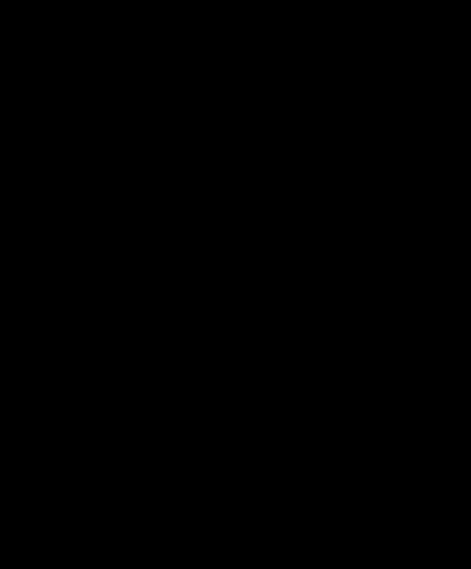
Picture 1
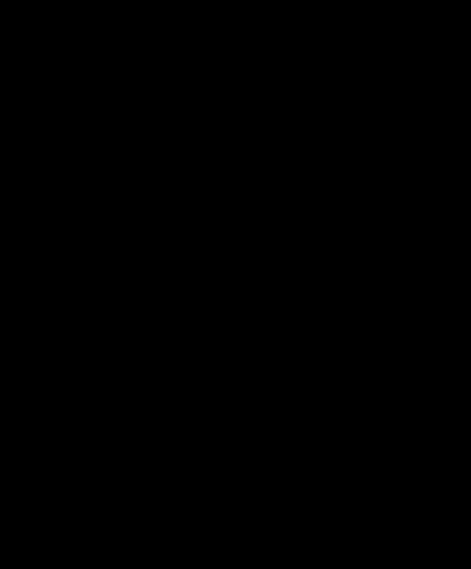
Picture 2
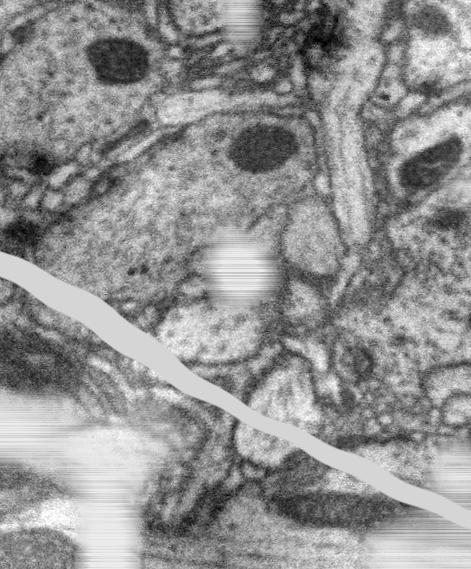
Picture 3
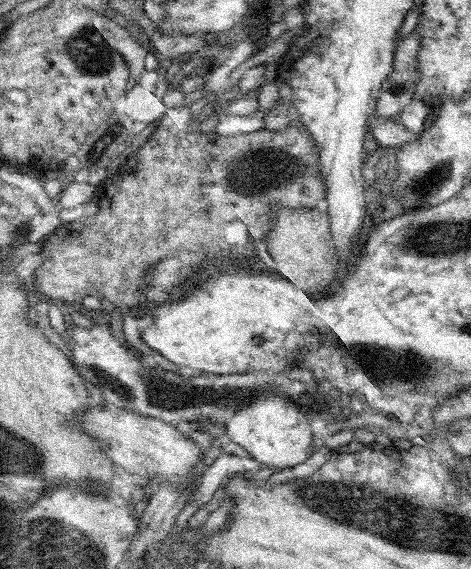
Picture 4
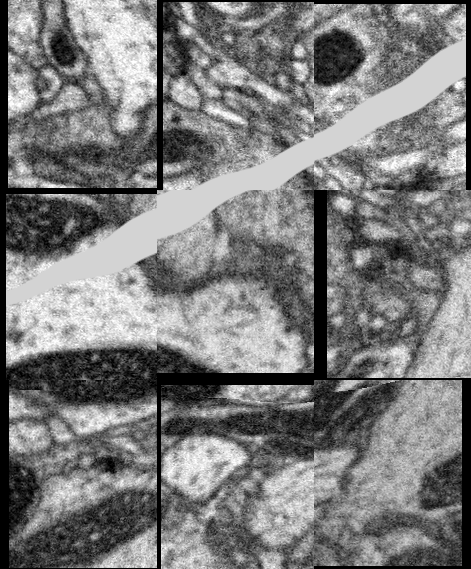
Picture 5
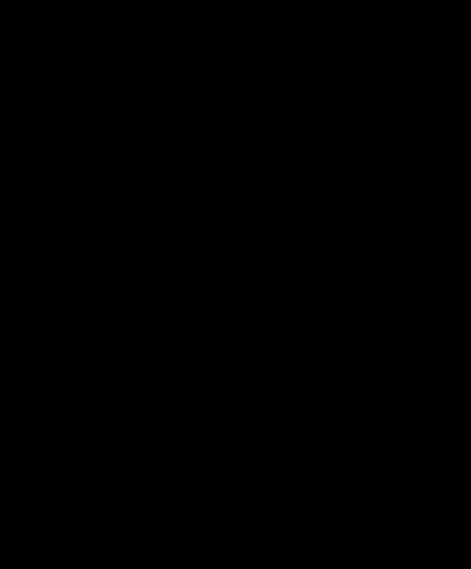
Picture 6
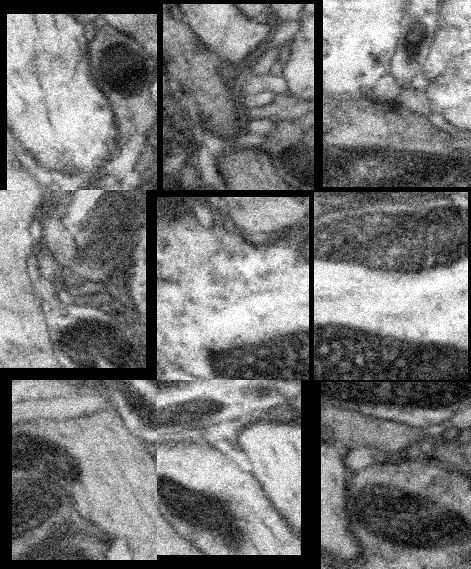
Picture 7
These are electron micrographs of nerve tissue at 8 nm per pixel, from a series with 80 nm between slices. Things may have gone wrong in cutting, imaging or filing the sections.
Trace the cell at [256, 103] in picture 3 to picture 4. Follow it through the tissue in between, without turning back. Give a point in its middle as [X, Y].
[145, 103]

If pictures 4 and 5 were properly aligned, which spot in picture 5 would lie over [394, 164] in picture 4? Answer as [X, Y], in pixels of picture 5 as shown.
[73, 133]

